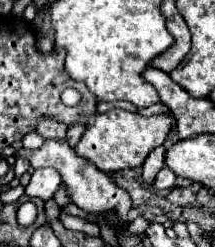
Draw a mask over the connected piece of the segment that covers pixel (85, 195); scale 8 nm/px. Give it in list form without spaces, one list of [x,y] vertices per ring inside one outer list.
[[[47,139],[45,145],[37,151],[29,151],[29,149],[21,149],[19,151],[21,157],[31,161],[31,167],[53,167],[59,171],[59,175],[63,177],[63,183],[73,199],[73,203],[77,207],[81,207],[87,213],[99,213],[105,215],[109,211],[115,211],[117,217],[121,219],[121,223],[127,223],[127,215],[131,211],[131,199],[129,193],[125,189],[121,189],[107,173],[99,171],[97,167],[93,167],[89,161],[85,161],[83,157],[75,155],[75,151],[69,147],[67,141],[55,141],[55,139]]]

